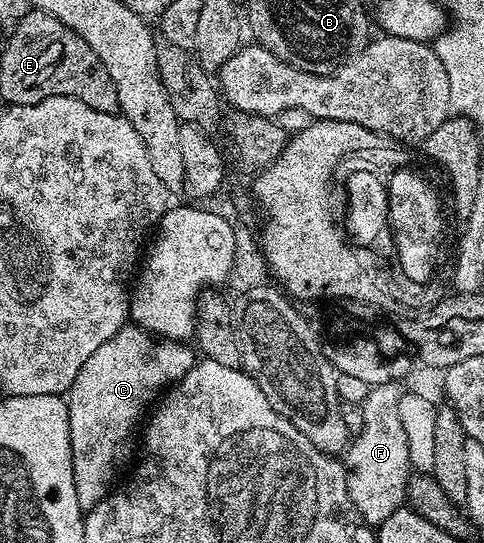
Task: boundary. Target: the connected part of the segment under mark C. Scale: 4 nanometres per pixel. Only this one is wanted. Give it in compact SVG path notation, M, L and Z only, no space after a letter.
M128 325L109 337L109 341L81 365L77 381L73 381L65 395L69 409L73 485L77 489L80 511L90 511L112 490L115 474L119 467L126 465L131 455L131 442L134 439L136 442L135 426L139 422L140 426L152 404L195 366L196 352L192 348L191 352L187 346L186 342L160 339Z

